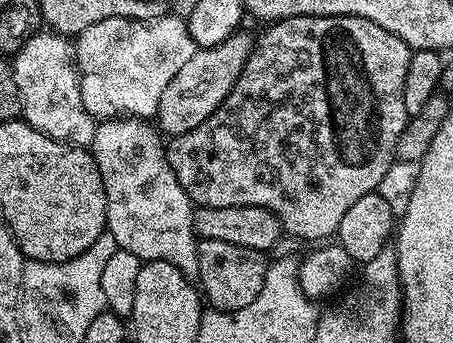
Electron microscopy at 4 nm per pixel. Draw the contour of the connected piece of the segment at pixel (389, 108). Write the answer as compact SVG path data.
M289 17L283 21L276 21L265 26L266 29L253 42L248 59L244 63L244 67L240 71L240 75L236 79L236 83L232 87L232 91L224 99L224 103L220 103L220 107L216 111L212 111L212 115L208 115L208 119L204 119L204 123L200 123L200 127L192 127L192 131L184 131L179 137L170 137L166 145L166 158L172 167L172 171L176 175L176 179L180 183L180 187L184 187L184 191L190 197L191 202L198 207L264 207L268 211L272 211L280 219L283 230L287 234L290 233L294 237L299 237L302 241L314 241L310 243L318 243L323 239L330 239L335 236L340 227L340 219L344 219L344 215L348 212L348 207L352 207L352 203L356 203L356 199L360 199L360 195L368 195L377 190L380 179L384 179L384 171L388 171L388 167L393 165L396 158L396 139L400 139L400 131L404 131L406 122L406 108L404 107L404 79L408 76L408 63L410 62L411 49L406 46L404 39L400 39L396 35L392 35L392 31L384 31L384 27L380 27L376 23L372 23L368 19L360 19L359 17Z

